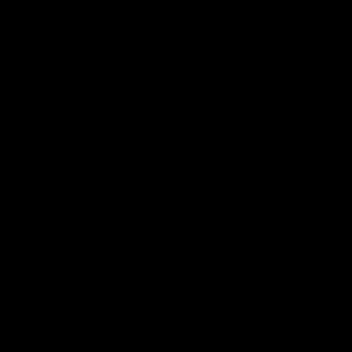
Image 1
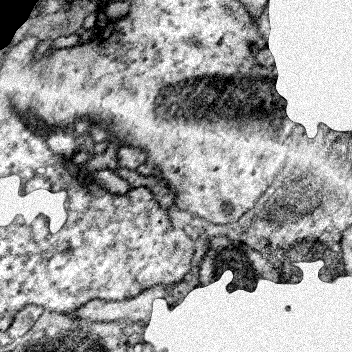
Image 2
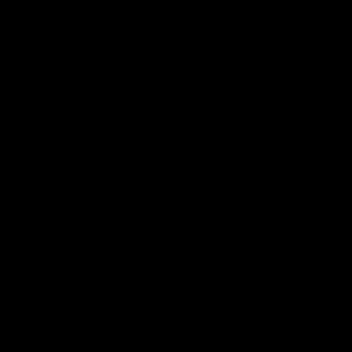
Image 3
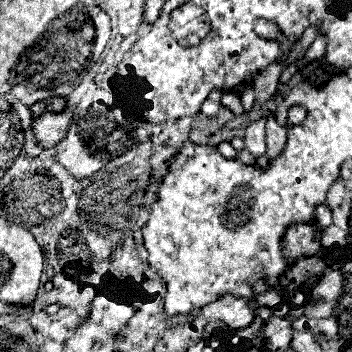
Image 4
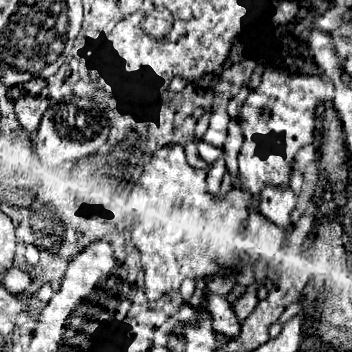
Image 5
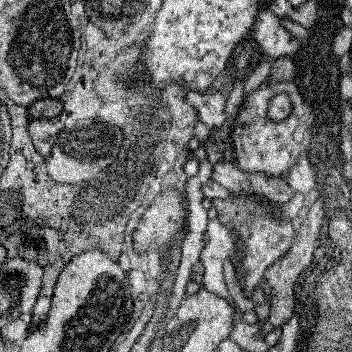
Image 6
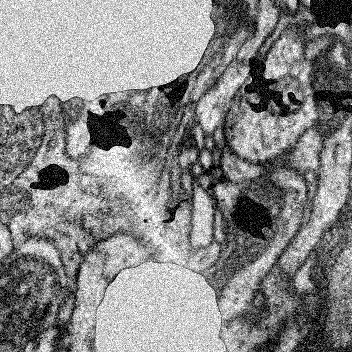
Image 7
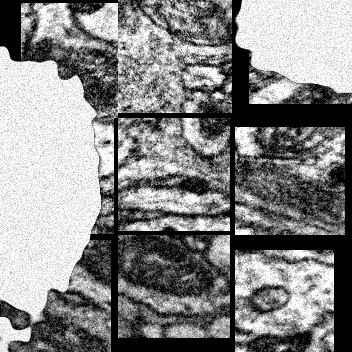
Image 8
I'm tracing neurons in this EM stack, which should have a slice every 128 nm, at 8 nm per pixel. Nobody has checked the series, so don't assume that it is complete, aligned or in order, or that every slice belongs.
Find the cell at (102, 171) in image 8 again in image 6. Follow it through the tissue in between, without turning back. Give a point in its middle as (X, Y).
(93, 306)

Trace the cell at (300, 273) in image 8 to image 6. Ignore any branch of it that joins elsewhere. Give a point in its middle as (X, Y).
(273, 149)

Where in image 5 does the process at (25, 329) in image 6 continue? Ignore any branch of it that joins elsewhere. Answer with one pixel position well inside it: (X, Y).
(0, 298)

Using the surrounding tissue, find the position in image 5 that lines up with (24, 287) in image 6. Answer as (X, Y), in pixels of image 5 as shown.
(33, 265)

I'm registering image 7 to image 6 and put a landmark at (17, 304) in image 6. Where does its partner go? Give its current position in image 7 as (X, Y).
(32, 313)

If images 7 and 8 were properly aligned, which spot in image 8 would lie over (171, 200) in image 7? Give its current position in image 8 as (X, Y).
(149, 186)

